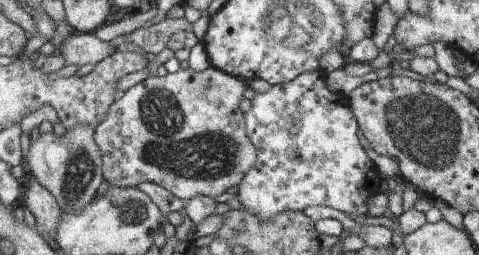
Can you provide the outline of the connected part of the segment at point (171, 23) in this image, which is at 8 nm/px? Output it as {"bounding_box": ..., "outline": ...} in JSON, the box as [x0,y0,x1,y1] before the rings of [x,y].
{"bounding_box":[128,18,193,54],"outline":[[[164,18],[149,27],[141,27],[129,33],[128,41],[141,47],[146,53],[159,54],[167,47],[168,41],[175,33],[180,31],[193,31],[193,23],[185,18]]]}

